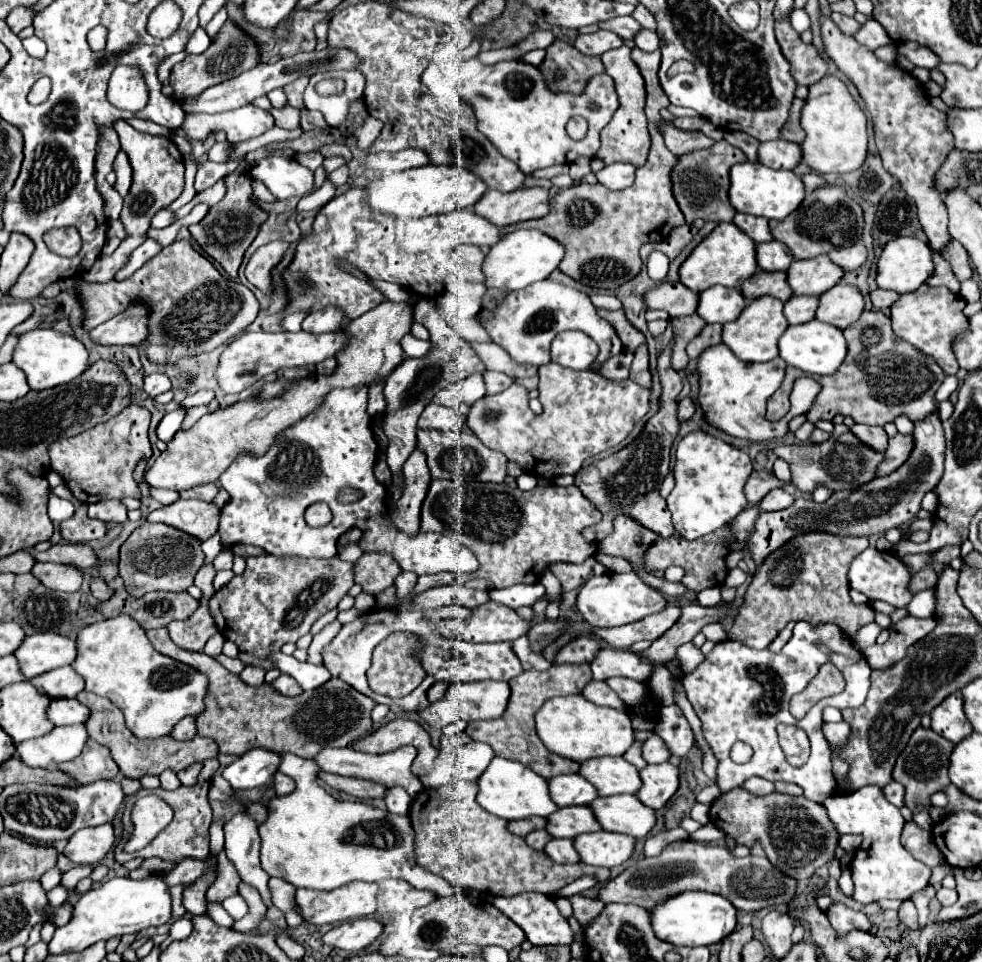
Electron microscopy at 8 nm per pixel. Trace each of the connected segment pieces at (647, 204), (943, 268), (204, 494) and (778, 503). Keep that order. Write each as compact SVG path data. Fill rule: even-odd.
M633 49L631 57L641 69L641 75L645 79L645 89L647 89L645 113L649 119L649 131L653 139L649 159L643 167L637 169L635 183L623 191L609 191L599 183L597 185L579 183L567 187L567 209L563 205L559 213L555 209L547 217L525 221L523 225L519 225L527 229L539 229L561 241L565 245L567 255L563 257L559 269L565 275L573 277L575 281L585 285L597 285L599 289L617 289L619 285L639 275L643 267L639 257L639 247L647 241L662 241L665 227L668 236L674 228L685 223L673 199L671 181L669 181L669 169L677 163L677 157L669 149L665 149L663 137L657 131L657 123L661 119L659 111L663 107L669 107L669 99L665 97L657 79L661 53L659 51L645 53L641 49Z
M933 253L933 259L935 259L935 273L927 281L929 286L945 285L947 289L951 289L951 293L959 293L959 281L953 277L949 262L943 257L937 257L937 253Z
M209 483L209 485L199 485L199 487L193 487L193 489L185 491L185 493L181 493L181 497L183 497L183 499L205 499L205 501L213 501L217 493L219 493L217 485Z
M775 489L773 493L767 493L761 499L761 511L781 511L787 509L789 505L793 505L793 495L787 493L785 489Z

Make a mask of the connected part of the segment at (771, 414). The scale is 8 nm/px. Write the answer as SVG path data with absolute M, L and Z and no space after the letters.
M787 367L787 375L785 375L785 381L783 381L781 389L777 389L777 393L773 393L771 399L767 401L767 415L765 417L769 421L779 421L789 411L789 395L791 395L795 379L801 377L801 375L805 375L801 369Z

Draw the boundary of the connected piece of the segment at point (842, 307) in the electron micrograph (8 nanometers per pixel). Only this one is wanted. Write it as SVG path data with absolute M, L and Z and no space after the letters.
M837 283L833 289L819 297L817 319L837 325L839 329L855 323L865 309L865 299L855 285Z

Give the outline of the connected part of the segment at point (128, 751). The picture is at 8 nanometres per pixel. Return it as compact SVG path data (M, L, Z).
M81 691L77 695L77 699L83 705L89 705L89 709L91 709L91 717L85 723L87 729L89 729L89 737L93 741L105 745L111 751L113 761L119 765L119 769L125 777L141 779L143 775L161 775L165 769L171 769L171 771L177 773L181 769L187 769L193 763L203 763L205 759L215 759L217 757L217 745L213 741L209 741L207 737L197 735L191 741L183 741L183 743L171 739L171 735L169 737L159 737L157 741L141 741L127 729L121 709L115 707L109 699L99 697L95 693L89 693L89 691Z

